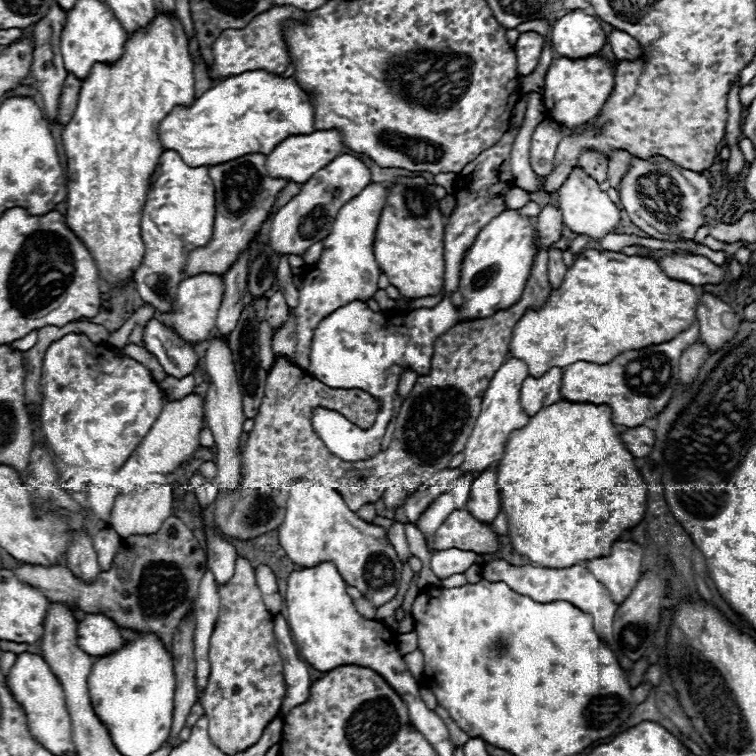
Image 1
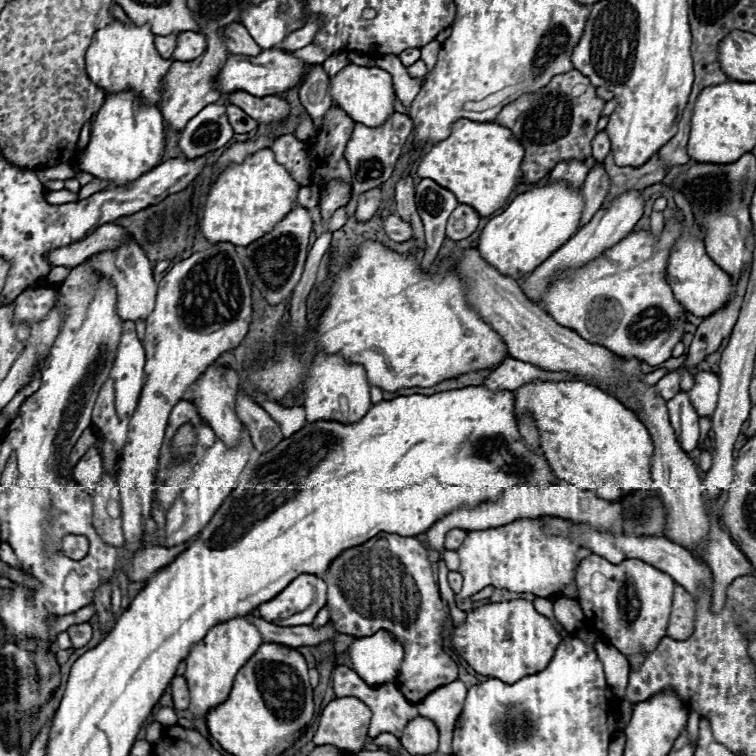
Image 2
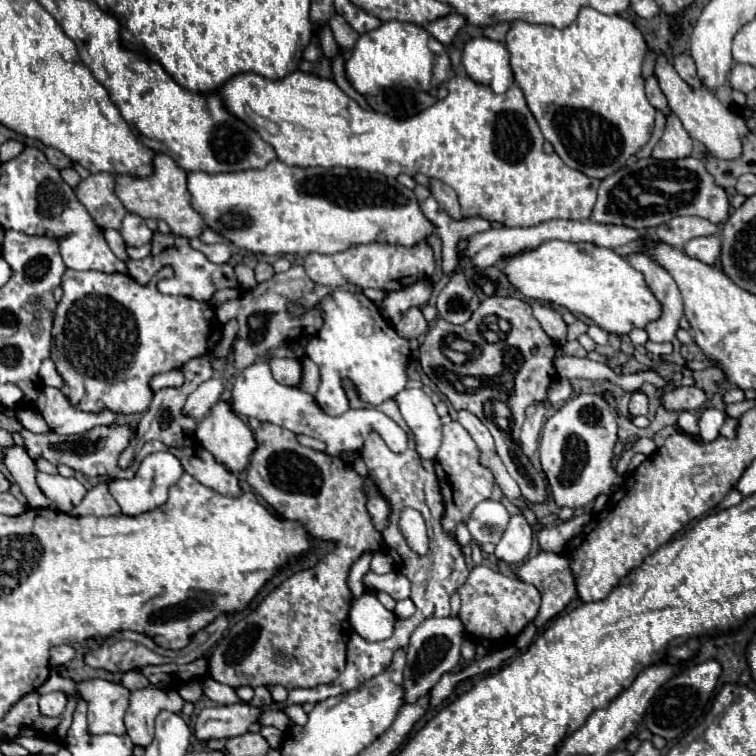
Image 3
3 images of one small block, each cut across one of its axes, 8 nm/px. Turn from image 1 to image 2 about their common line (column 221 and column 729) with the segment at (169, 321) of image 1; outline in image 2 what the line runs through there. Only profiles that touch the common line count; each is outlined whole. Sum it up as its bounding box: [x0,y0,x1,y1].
[668,232,734,318]

